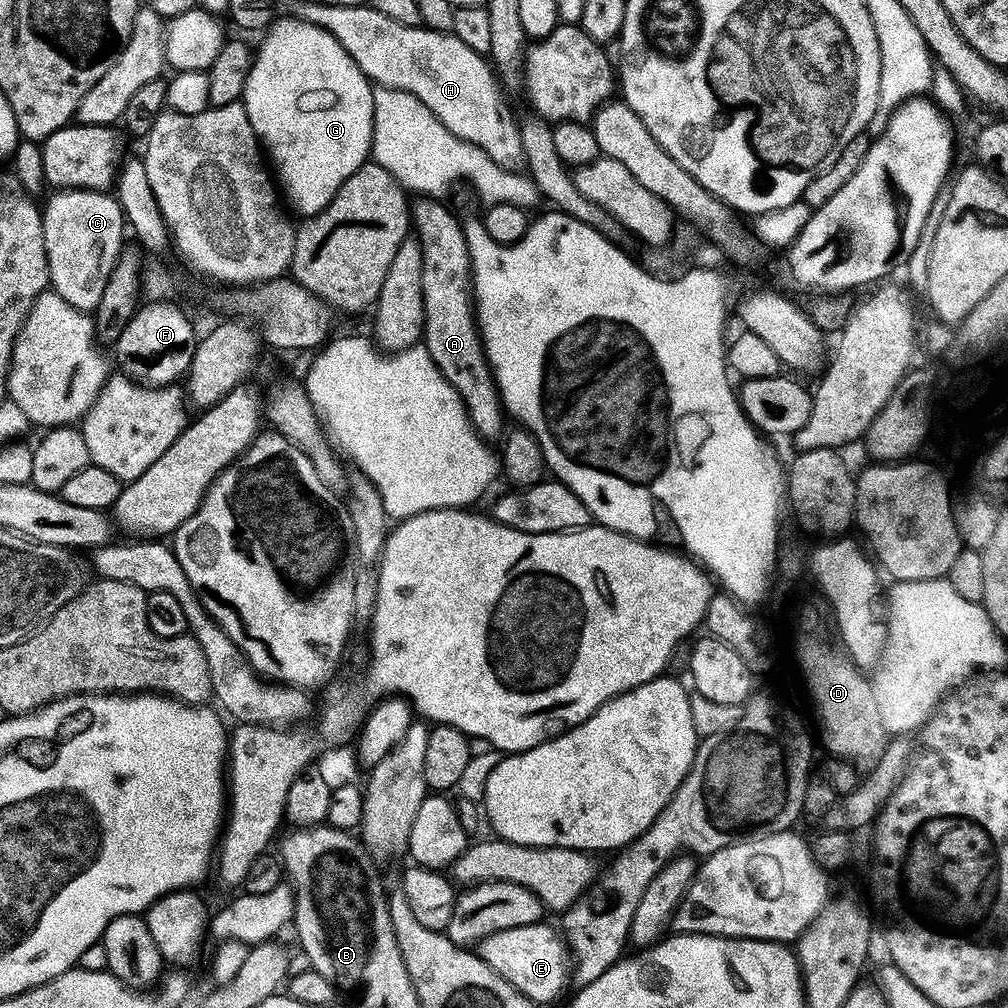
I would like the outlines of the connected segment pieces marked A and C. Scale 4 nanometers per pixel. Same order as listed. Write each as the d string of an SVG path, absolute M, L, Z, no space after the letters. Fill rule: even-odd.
M416 198L410 204L410 228L422 254L422 310L424 311L424 334L422 347L428 351L434 366L444 375L446 382L454 388L468 412L468 420L481 437L499 437L500 423L506 420L506 413L500 402L500 392L492 378L492 369L484 356L480 329L476 327L474 301L470 291L472 263L468 258L468 247L464 237L464 224L440 198Z
M61 188L53 193L48 205L43 205L42 208L44 245L51 291L66 298L70 306L89 314L95 313L98 302L102 302L102 290L106 290L106 282L110 282L110 274L122 251L120 243L124 240L124 228L126 232L124 211L120 209L120 201L115 195L107 191L92 192L89 188Z

